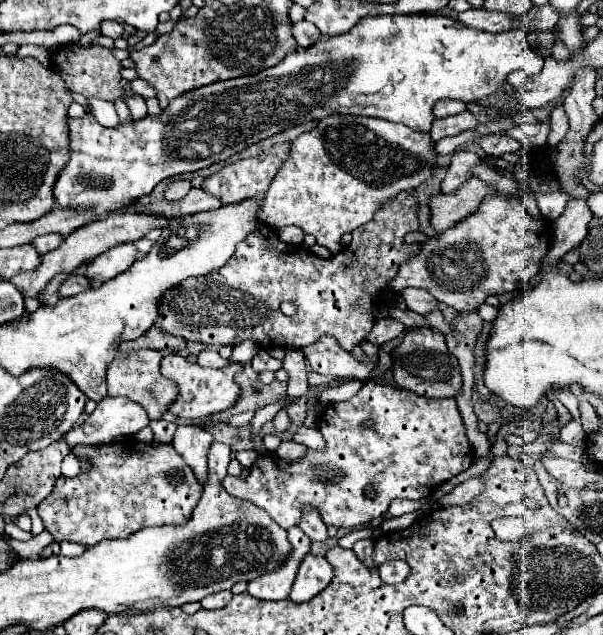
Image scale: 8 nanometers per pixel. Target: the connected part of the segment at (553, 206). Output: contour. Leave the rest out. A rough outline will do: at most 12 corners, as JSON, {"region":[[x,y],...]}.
{"region":[[561,190],[533,194],[541,214],[559,218],[569,200]]}

